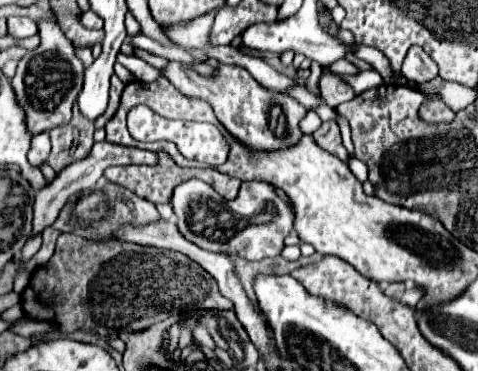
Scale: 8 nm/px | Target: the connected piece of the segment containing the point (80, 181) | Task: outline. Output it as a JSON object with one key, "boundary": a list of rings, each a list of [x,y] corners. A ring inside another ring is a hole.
{"boundary":[[[100,141],[100,143],[94,143],[90,155],[78,163],[72,163],[68,165],[54,181],[52,185],[48,185],[46,189],[40,189],[36,193],[36,201],[34,201],[34,233],[46,229],[48,225],[54,223],[54,219],[58,217],[60,209],[64,207],[64,203],[78,191],[78,189],[90,189],[96,185],[96,181],[102,177],[102,173],[112,167],[112,165],[130,165],[130,163],[146,163],[146,165],[152,165],[156,163],[156,155],[152,151],[142,151],[142,149],[136,149],[136,147],[122,147],[122,145],[114,145],[114,143],[108,143],[108,141]]]}

